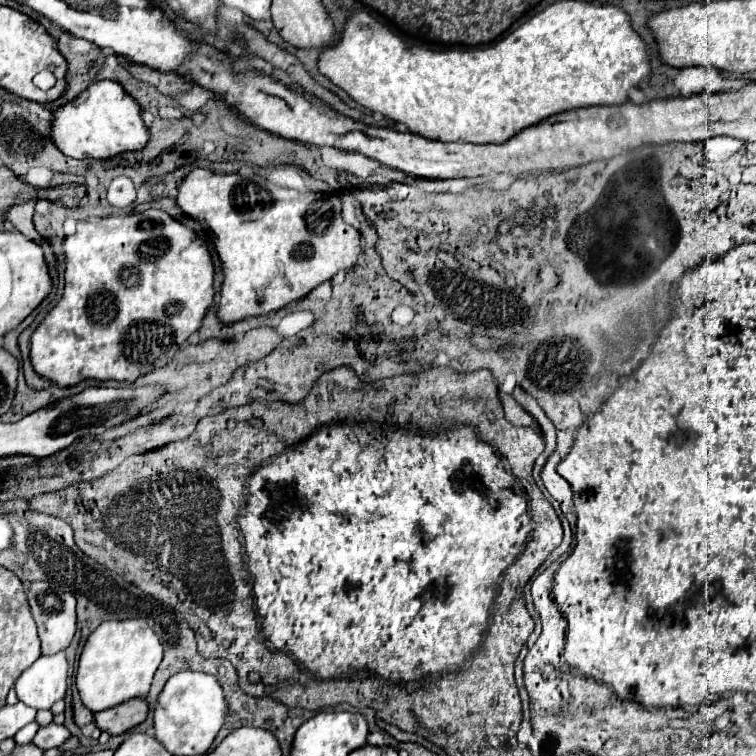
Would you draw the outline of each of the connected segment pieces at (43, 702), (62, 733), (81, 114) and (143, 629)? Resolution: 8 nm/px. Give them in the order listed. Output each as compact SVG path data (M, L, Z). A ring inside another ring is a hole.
M64 652L40 656L14 684L18 700L40 710L62 700L68 688L68 662Z
M50 722L48 726L42 726L42 728L36 732L32 744L38 746L40 750L48 750L48 748L58 748L58 746L60 746L62 742L66 742L68 738L70 738L70 732L68 732L64 726Z
M104 80L88 86L74 102L54 112L52 140L70 158L106 160L122 152L144 148L150 140L150 132L142 120L140 104L126 94L118 82Z
M144 618L106 620L88 636L78 660L76 688L82 704L92 712L100 712L132 698L146 698L160 662L162 644Z

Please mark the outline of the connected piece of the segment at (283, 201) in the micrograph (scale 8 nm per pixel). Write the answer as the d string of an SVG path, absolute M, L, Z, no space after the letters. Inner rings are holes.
M196 168L178 188L176 202L190 218L208 224L216 236L214 244L224 264L218 316L226 324L276 312L290 302L302 300L310 290L332 280L336 272L350 272L362 252L360 232L342 220L342 202L338 196L320 198L316 192L298 192L274 186L262 176L244 178L240 174L216 174Z

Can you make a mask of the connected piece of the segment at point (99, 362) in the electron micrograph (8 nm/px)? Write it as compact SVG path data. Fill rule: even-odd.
M146 210L138 214L128 214L128 216L108 216L98 222L78 222L76 234L68 236L64 240L64 250L66 250L66 286L64 286L64 296L62 300L46 314L46 318L40 322L40 326L34 330L32 340L30 340L30 362L36 374L56 382L58 386L76 386L82 380L94 378L94 380L128 380L134 382L136 378L168 364L172 356L178 352L178 348L188 340L190 334L194 334L202 326L202 318L206 316L206 310L210 308L214 300L214 264L208 252L206 242L192 230L168 216L162 210Z

